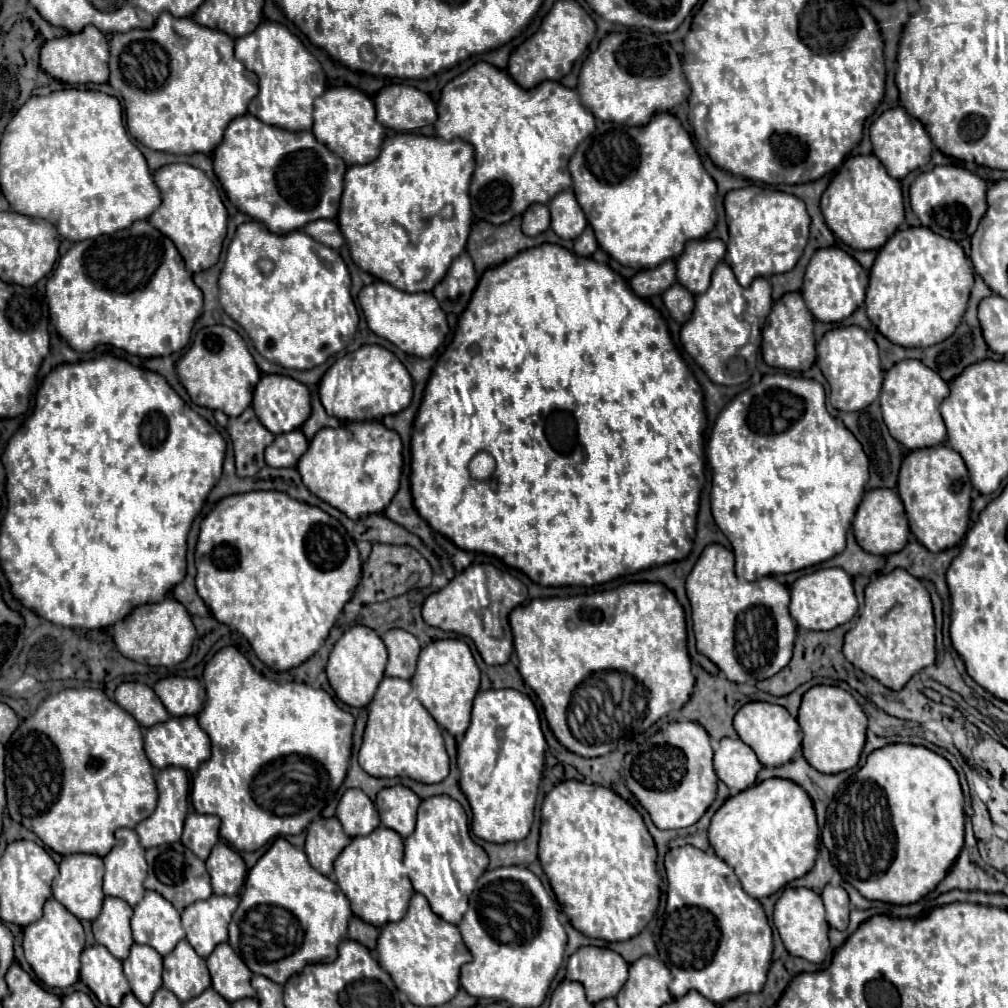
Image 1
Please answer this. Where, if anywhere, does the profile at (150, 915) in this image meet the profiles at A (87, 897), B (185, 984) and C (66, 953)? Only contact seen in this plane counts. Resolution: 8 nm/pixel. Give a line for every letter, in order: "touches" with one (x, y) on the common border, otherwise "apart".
A: apart
B: touches (174, 947)
C: apart

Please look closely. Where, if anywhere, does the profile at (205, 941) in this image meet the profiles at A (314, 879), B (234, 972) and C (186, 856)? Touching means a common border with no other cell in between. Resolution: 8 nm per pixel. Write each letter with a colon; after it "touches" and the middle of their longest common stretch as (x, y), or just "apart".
A: touches (231, 919)
B: touches (215, 947)
C: touches (196, 901)

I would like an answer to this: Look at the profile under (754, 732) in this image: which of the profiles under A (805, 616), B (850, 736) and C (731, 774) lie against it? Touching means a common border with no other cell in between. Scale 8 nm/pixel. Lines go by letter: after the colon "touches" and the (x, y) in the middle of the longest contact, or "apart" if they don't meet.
A: apart
B: touches (801, 733)
C: touches (752, 750)

